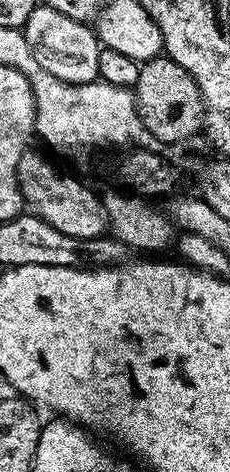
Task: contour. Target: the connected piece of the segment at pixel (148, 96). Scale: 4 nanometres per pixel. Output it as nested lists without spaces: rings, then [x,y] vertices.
[[[161,53],[145,60],[139,69],[138,81],[134,88],[136,107],[140,111],[145,132],[160,143],[184,143],[206,127],[204,98],[190,73],[182,69],[167,55]]]

